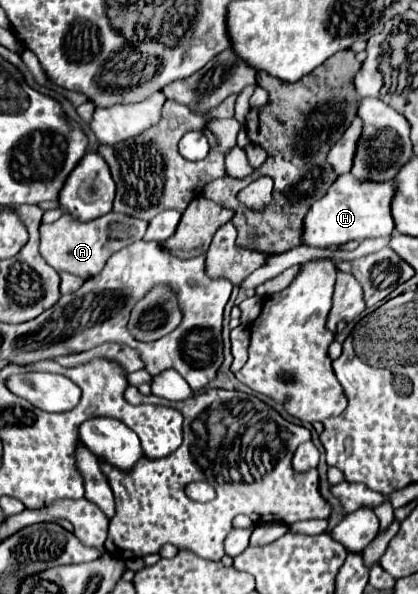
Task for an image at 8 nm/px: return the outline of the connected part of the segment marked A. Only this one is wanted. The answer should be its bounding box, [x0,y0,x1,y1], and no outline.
[40,211,148,279]

